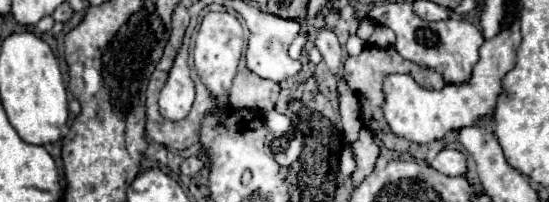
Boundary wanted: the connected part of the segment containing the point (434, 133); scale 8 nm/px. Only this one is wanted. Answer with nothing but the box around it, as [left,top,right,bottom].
[384,22,520,144]

